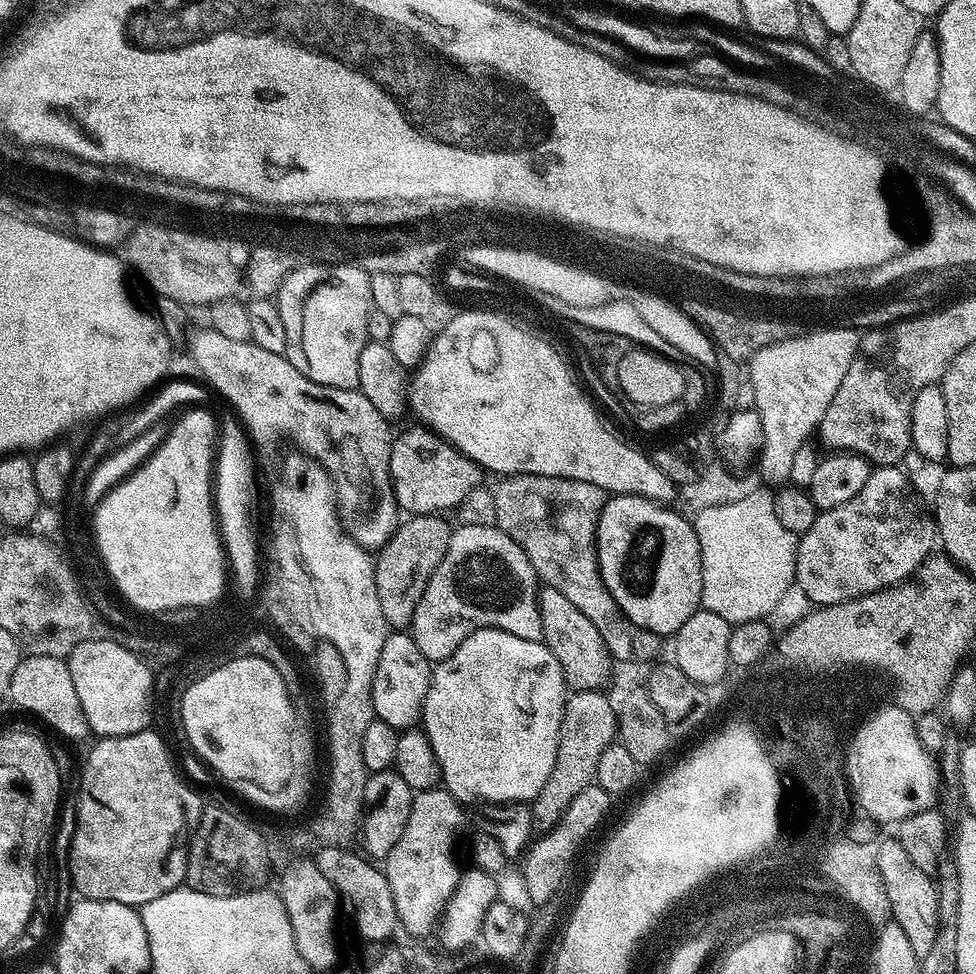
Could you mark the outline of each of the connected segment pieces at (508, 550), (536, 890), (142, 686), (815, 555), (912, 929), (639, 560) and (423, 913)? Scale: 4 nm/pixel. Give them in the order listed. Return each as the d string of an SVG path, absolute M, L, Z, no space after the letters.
M464 524L453 527L450 546L446 546L444 560L438 562L438 570L426 582L426 590L412 615L410 634L430 662L439 662L450 658L458 646L470 634L483 628L506 630L518 638L543 641L542 614L536 604L538 595L538 577L534 566L523 552L522 546L508 537L501 528L488 524Z
M593 782L589 788L582 790L570 806L566 806L566 814L562 814L560 821L554 827L547 829L544 836L537 835L527 847L522 856L522 873L526 882L527 893L533 905L550 903L557 899L556 891L561 891L562 885L567 881L568 875L564 872L565 864L568 864L568 857L572 849L576 848L577 841L588 832L596 821L601 821L609 815L608 807L614 804L613 797L602 790L600 785Z
M96 639L74 646L66 658L89 729L100 738L145 731L154 720L153 669L135 651L124 648L119 639Z
M900 466L873 467L870 478L866 478L866 486L862 486L862 490L858 490L858 494L854 494L854 498L850 498L850 502L842 502L842 506L823 509L823 511L817 515L814 526L810 526L810 530L806 530L799 537L796 545L796 577L794 584L797 589L800 587L801 590L804 591L806 599L813 600L811 602L813 605L823 606L826 604L846 602L847 600L853 600L854 598L865 596L871 592L877 592L883 588L891 588L893 584L903 584L915 573L916 569L928 559L938 540L936 522L929 505L928 508L924 505L923 498L916 493L915 486L908 481L908 476L902 469L903 467Z
M884 838L884 848L880 852L880 869L884 871L884 880L888 880L887 893L891 895L893 917L906 930L914 954L918 957L926 956L933 949L934 938L938 932L938 894L935 879L914 866L910 854L902 850L900 841L896 838Z
M613 495L606 500L600 512L595 538L602 582L630 622L667 638L701 607L702 558L693 521L688 516L679 516L663 503L648 500L645 496Z
M443 786L413 795L406 830L402 830L402 838L398 838L394 850L390 850L388 859L382 864L403 930L431 933L448 899L456 892L462 871L461 865L456 865L456 835L464 820L463 811L460 801L455 800Z

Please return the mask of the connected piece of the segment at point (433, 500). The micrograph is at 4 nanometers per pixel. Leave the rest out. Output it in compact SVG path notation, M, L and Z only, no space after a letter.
M415 427L406 429L401 436L399 433L390 450L390 478L397 509L413 516L447 513L447 508L458 507L479 486L482 469L436 433Z

